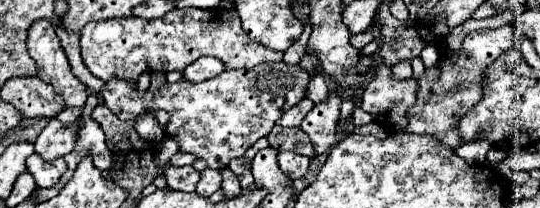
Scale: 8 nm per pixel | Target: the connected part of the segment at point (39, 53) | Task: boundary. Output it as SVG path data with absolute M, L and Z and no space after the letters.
M38 19L34 21L34 25L30 25L28 29L28 53L30 57L36 61L36 67L38 67L38 77L46 83L50 83L58 95L62 95L64 99L64 107L84 107L86 103L86 97L88 97L88 87L72 75L70 71L70 65L68 65L68 59L64 55L64 49L56 37L56 31L54 31L54 25L52 21L48 19Z

